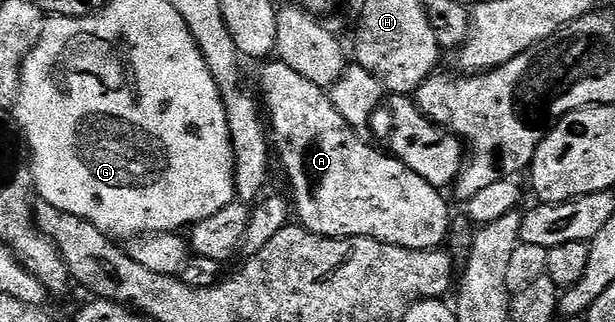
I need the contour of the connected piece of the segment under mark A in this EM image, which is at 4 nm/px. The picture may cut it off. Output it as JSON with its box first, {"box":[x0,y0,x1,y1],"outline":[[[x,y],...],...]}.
{"box":[259,58,453,250],"outline":[[[278,58],[264,63],[262,68],[263,73],[259,76],[259,88],[263,91],[261,100],[265,105],[266,115],[269,117],[270,131],[273,133],[273,148],[274,151],[275,148],[279,151],[279,158],[283,162],[284,170],[287,171],[287,180],[291,183],[292,190],[295,191],[295,200],[293,196],[293,212],[294,215],[295,212],[299,215],[298,223],[302,227],[309,229],[310,232],[318,236],[328,236],[329,238],[368,236],[374,240],[379,240],[383,244],[401,246],[409,250],[443,248],[448,243],[448,232],[451,226],[453,210],[447,205],[447,200],[443,197],[446,195],[440,189],[433,187],[429,182],[425,182],[425,178],[413,174],[413,170],[409,170],[409,166],[405,166],[397,157],[388,154],[386,151],[383,151],[384,153],[378,152],[373,145],[366,144],[363,141],[366,139],[360,133],[354,132],[349,126],[349,122],[345,122],[345,118],[341,118],[341,114],[337,114],[337,106],[333,106],[330,95],[321,86],[309,82],[309,78],[301,78],[301,74],[297,74],[297,70],[289,70],[289,66],[285,66],[283,61]]]}

